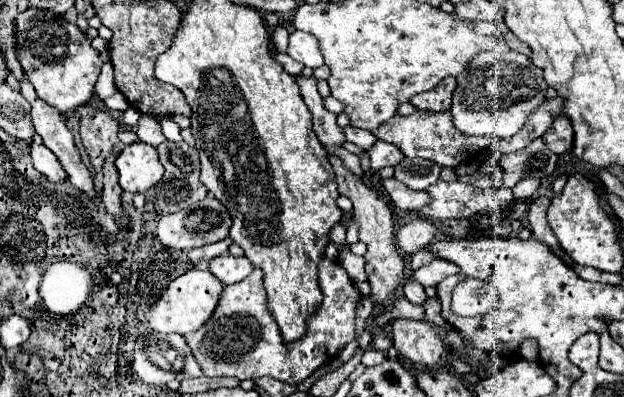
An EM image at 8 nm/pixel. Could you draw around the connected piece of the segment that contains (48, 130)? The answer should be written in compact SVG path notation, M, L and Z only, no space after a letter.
M26 78L20 80L20 94L30 102L32 106L32 124L36 132L42 136L42 142L58 156L62 168L68 174L68 180L88 196L96 196L94 182L90 178L90 170L82 164L80 154L74 146L74 136L66 128L62 114L54 108L50 108L46 102L42 102L34 88L28 84Z

